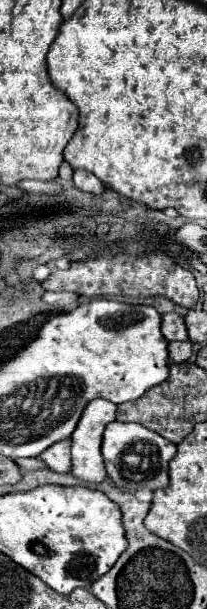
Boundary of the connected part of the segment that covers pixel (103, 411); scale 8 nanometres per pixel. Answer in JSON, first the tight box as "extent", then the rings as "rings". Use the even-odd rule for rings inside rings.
{"extent":[71,398,117,484],"rings":[[[95,398],[87,404],[87,408],[81,414],[81,420],[71,434],[73,440],[73,466],[71,474],[87,484],[97,484],[107,478],[105,464],[101,458],[101,436],[109,422],[115,420],[117,404]]]}

